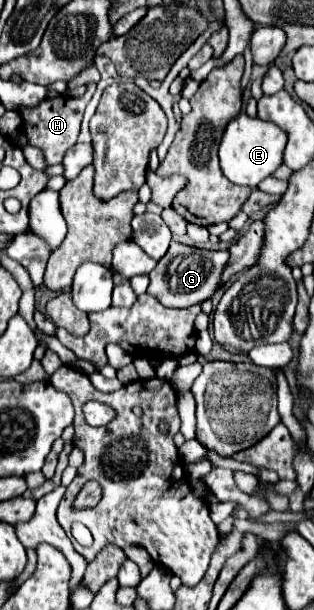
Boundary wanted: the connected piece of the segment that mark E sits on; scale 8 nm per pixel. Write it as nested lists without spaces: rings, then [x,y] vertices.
[[[240,113],[232,123],[228,123],[218,155],[220,169],[228,181],[246,187],[258,187],[258,183],[270,177],[284,163],[286,149],[286,133],[280,131],[274,123],[266,123],[260,119],[252,119],[246,113]]]

